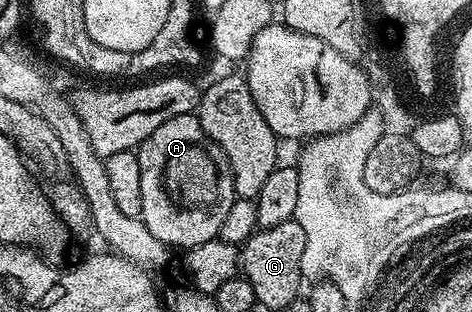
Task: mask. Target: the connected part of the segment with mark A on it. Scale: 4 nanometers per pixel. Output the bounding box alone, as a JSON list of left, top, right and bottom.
[137,114,234,250]

